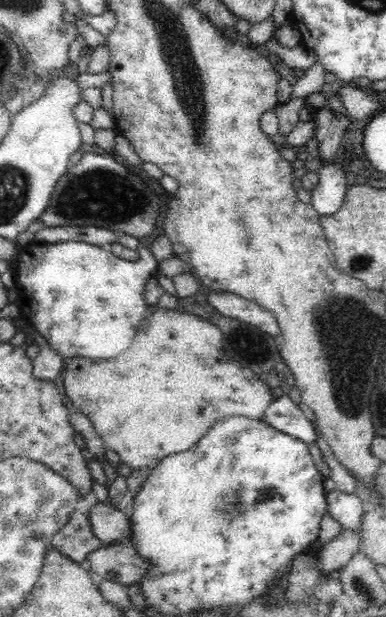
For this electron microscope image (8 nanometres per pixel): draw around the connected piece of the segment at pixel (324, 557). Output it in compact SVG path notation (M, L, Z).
M360 528L357 534L354 534L352 530L342 529L321 549L319 556L313 554L313 563L324 575L330 571L341 569L356 552L360 551L360 541Z

